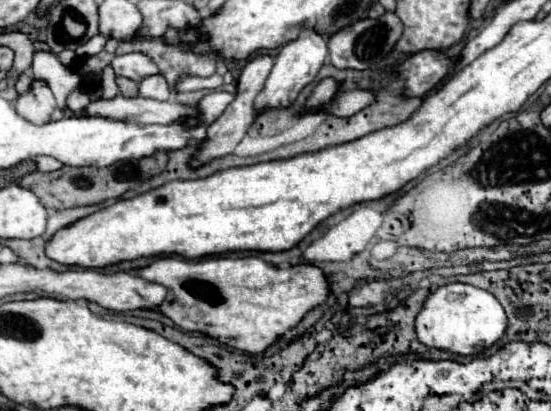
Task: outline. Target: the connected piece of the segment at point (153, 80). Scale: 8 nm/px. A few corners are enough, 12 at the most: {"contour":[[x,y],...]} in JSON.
{"contour":[[162,74],[138,82],[138,92],[166,98],[170,88]]}

